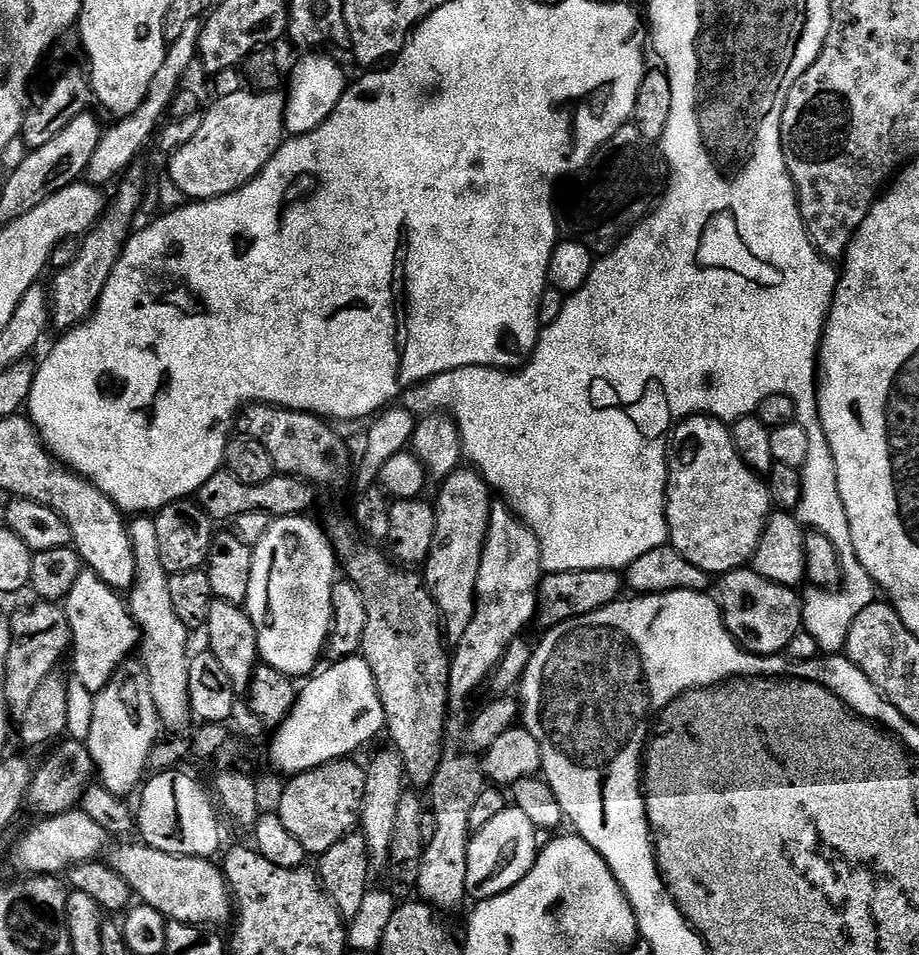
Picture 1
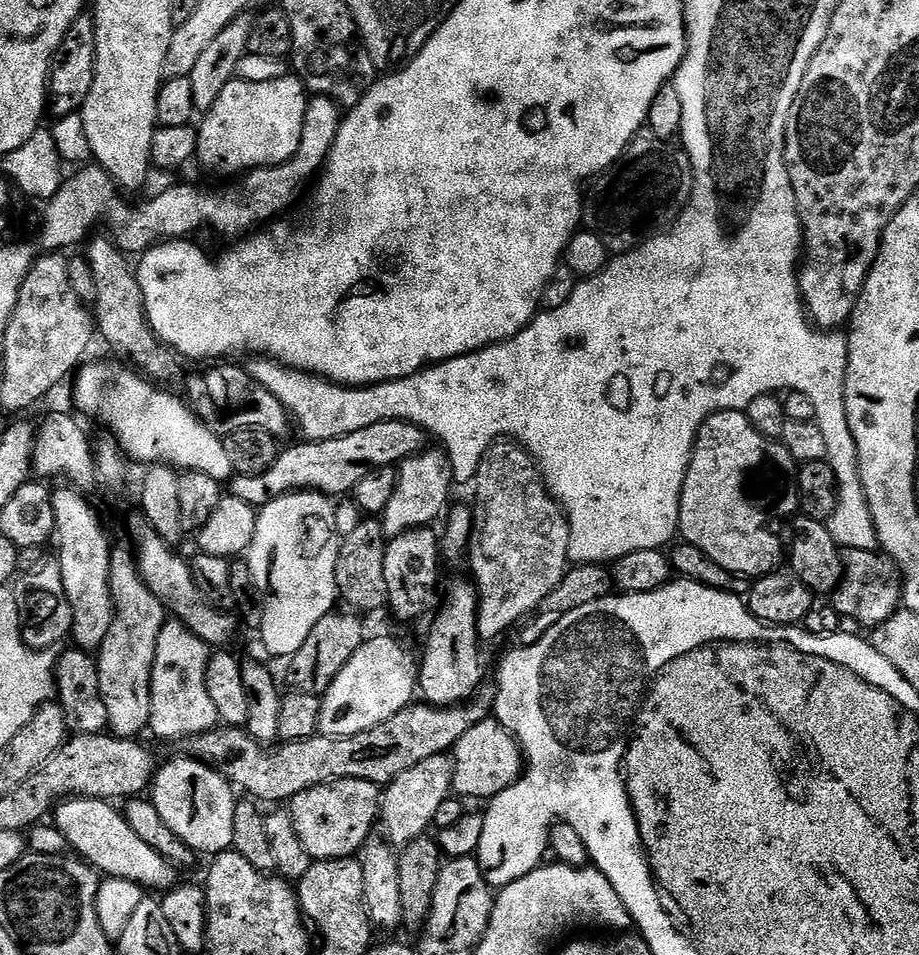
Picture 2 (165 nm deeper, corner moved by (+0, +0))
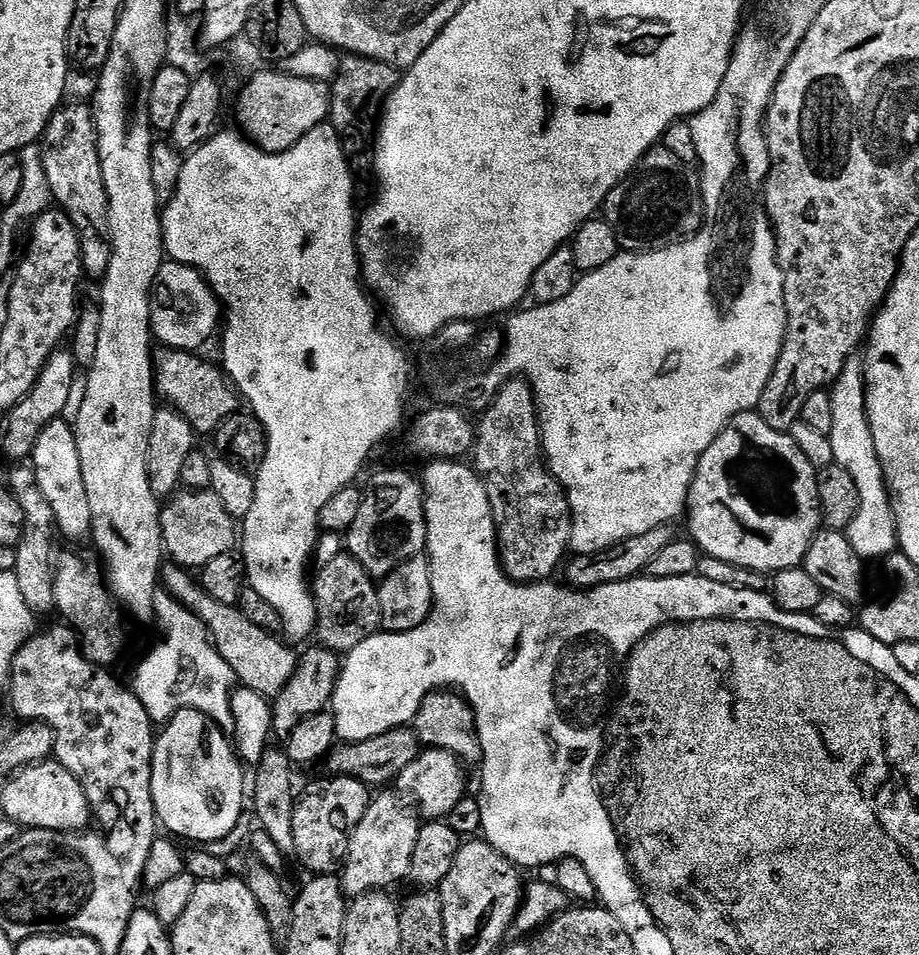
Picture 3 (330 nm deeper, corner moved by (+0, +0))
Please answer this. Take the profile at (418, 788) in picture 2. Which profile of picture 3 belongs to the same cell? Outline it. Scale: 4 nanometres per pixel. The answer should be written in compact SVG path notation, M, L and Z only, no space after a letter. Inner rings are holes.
M395 795L392 796L380 796L377 800L375 797L350 838L348 854L342 865L345 897L357 898L367 895L368 892L388 890L391 889L391 884L407 877L410 858L414 856L414 842L418 842L422 820L407 803L401 802Z

